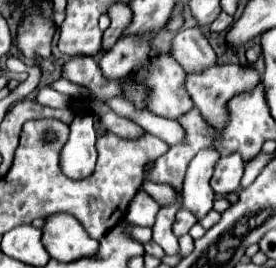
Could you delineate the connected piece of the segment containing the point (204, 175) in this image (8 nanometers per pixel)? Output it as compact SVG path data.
M202 149L186 171L184 187L182 187L182 207L198 217L206 217L214 203L214 191L210 187L210 177L216 161L220 159L216 149Z

